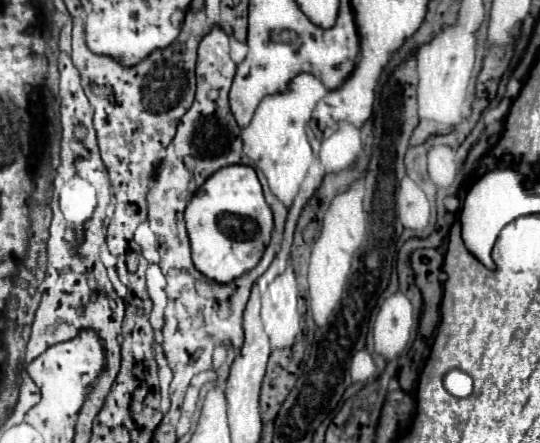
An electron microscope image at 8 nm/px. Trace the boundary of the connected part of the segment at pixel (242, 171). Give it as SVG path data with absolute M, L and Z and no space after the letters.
M238 164L214 172L186 206L184 218L196 270L218 284L228 284L252 270L262 258L274 228L254 168Z

